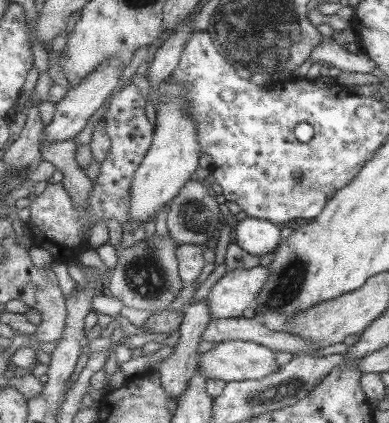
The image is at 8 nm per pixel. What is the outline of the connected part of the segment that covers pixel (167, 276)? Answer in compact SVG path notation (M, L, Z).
M155 233L148 243L141 241L133 245L133 247L117 251L117 267L110 271L106 281L107 294L122 301L123 305L133 307L133 309L149 309L153 311L169 309L168 306L175 300L180 291L185 291L187 285L180 279L178 273L180 266L180 261L176 257L176 248L178 245L170 237L170 234L167 234L165 238L160 238Z

